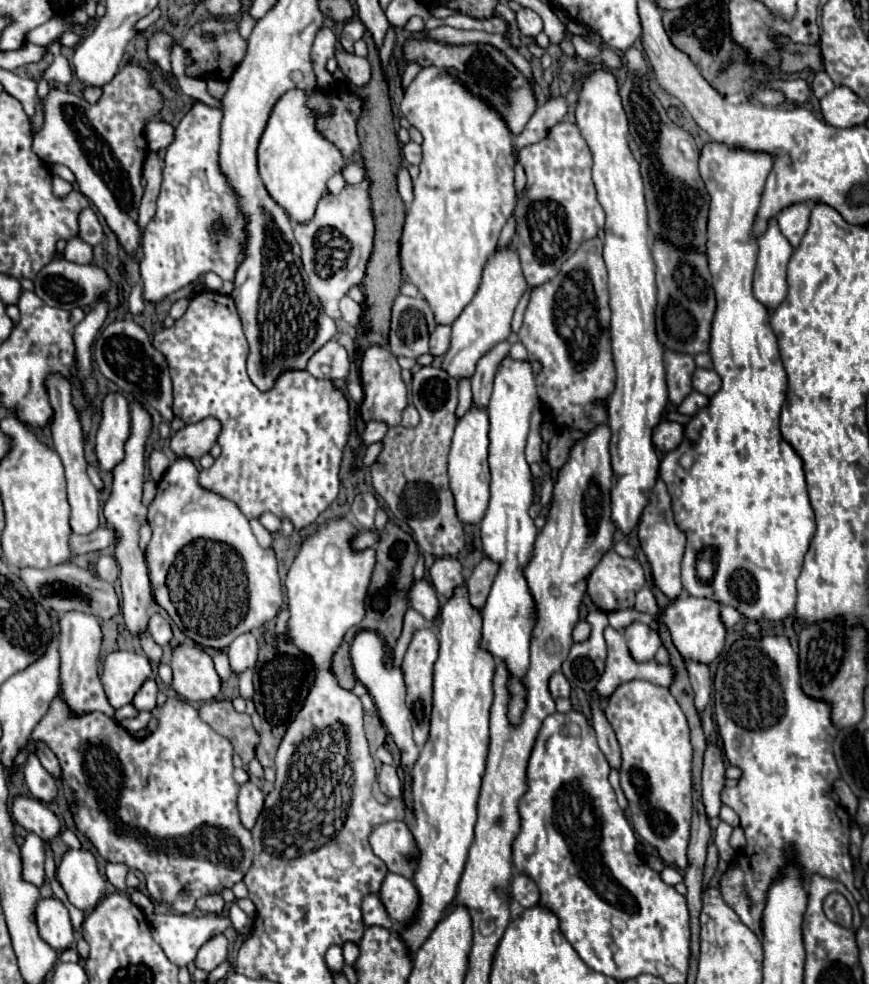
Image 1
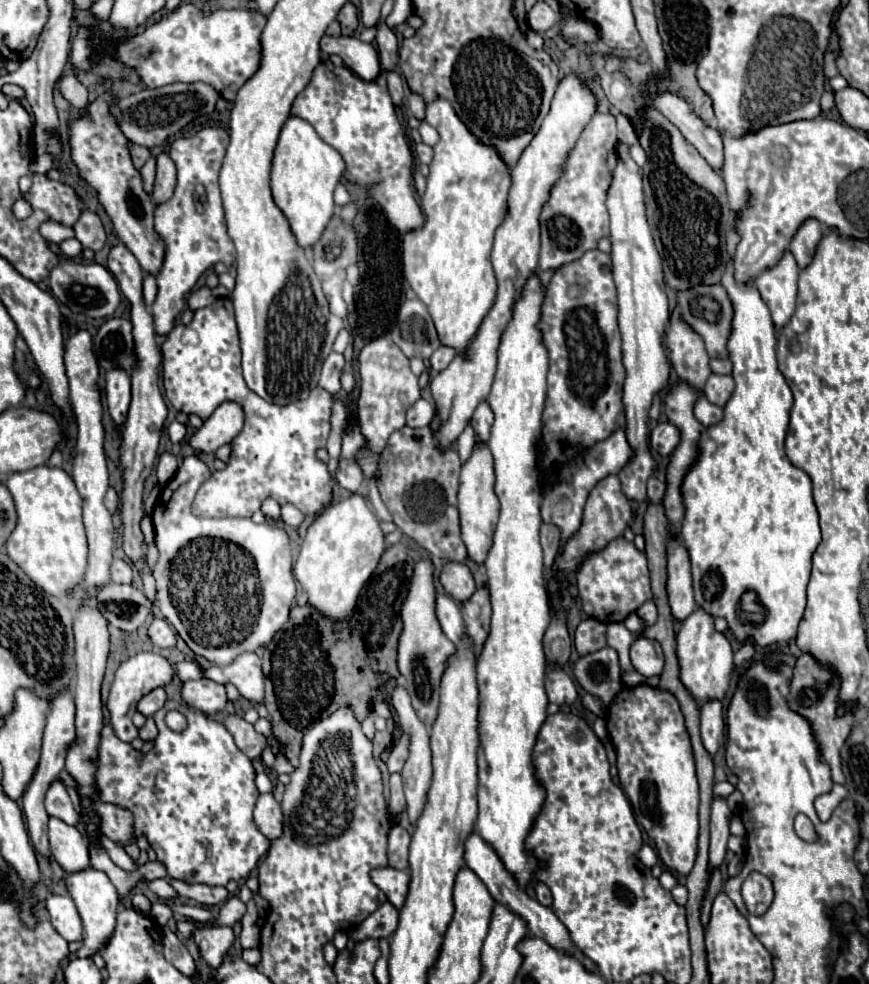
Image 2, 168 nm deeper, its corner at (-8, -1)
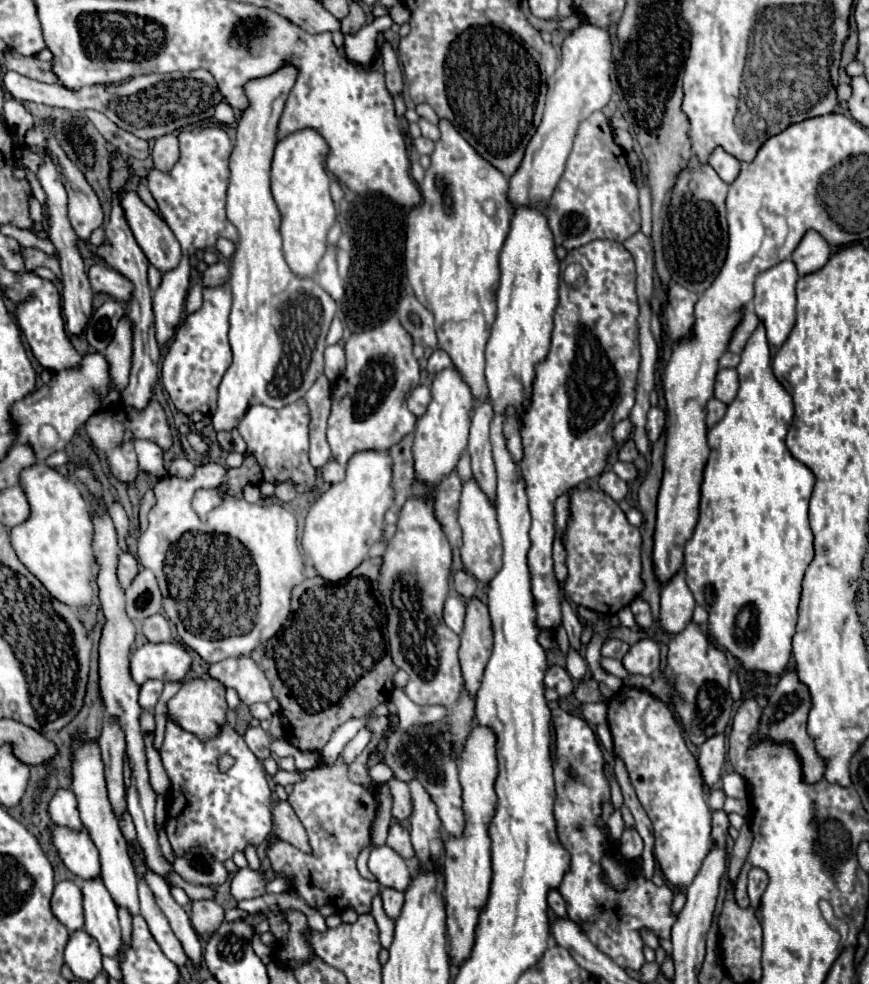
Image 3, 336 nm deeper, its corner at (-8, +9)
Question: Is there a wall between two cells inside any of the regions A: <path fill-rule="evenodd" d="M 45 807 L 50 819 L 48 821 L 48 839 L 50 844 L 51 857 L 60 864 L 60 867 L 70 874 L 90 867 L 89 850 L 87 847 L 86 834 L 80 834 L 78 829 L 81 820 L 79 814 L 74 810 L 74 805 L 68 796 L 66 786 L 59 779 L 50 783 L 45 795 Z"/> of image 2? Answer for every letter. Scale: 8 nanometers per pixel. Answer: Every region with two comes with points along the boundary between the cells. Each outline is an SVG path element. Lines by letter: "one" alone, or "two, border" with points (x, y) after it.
A: two, border (50, 817), (55, 816), (69, 824), (76, 824), (78, 826)

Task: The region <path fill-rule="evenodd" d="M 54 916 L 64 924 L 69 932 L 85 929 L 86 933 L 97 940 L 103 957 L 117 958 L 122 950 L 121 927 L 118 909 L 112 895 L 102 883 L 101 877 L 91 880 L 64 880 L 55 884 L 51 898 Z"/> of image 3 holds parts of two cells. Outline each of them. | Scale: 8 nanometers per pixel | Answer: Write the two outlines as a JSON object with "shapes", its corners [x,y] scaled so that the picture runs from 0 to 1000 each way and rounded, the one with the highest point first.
{"shapes":[[[[116,891],[92,895],[98,938],[96,944],[112,955],[119,973],[135,974],[140,965],[136,924]]],[[[74,894],[63,898],[59,922],[62,931],[79,947],[96,944],[98,931],[92,896]]]]}

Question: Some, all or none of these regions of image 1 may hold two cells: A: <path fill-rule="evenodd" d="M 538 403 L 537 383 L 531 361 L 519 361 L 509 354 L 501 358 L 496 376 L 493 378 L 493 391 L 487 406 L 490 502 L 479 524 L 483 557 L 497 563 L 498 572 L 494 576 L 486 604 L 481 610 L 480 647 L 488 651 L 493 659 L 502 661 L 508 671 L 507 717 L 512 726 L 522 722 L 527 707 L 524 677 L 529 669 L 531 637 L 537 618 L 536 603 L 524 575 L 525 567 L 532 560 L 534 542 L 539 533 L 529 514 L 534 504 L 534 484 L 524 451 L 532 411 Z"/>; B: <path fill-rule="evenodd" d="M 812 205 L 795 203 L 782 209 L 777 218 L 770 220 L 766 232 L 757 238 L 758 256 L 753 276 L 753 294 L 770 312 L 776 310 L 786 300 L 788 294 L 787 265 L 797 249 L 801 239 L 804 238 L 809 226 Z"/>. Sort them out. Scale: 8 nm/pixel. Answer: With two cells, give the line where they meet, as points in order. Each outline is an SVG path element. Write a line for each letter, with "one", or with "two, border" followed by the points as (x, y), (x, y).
A: one
B: two, border (777, 218), (779, 231), (793, 249)

